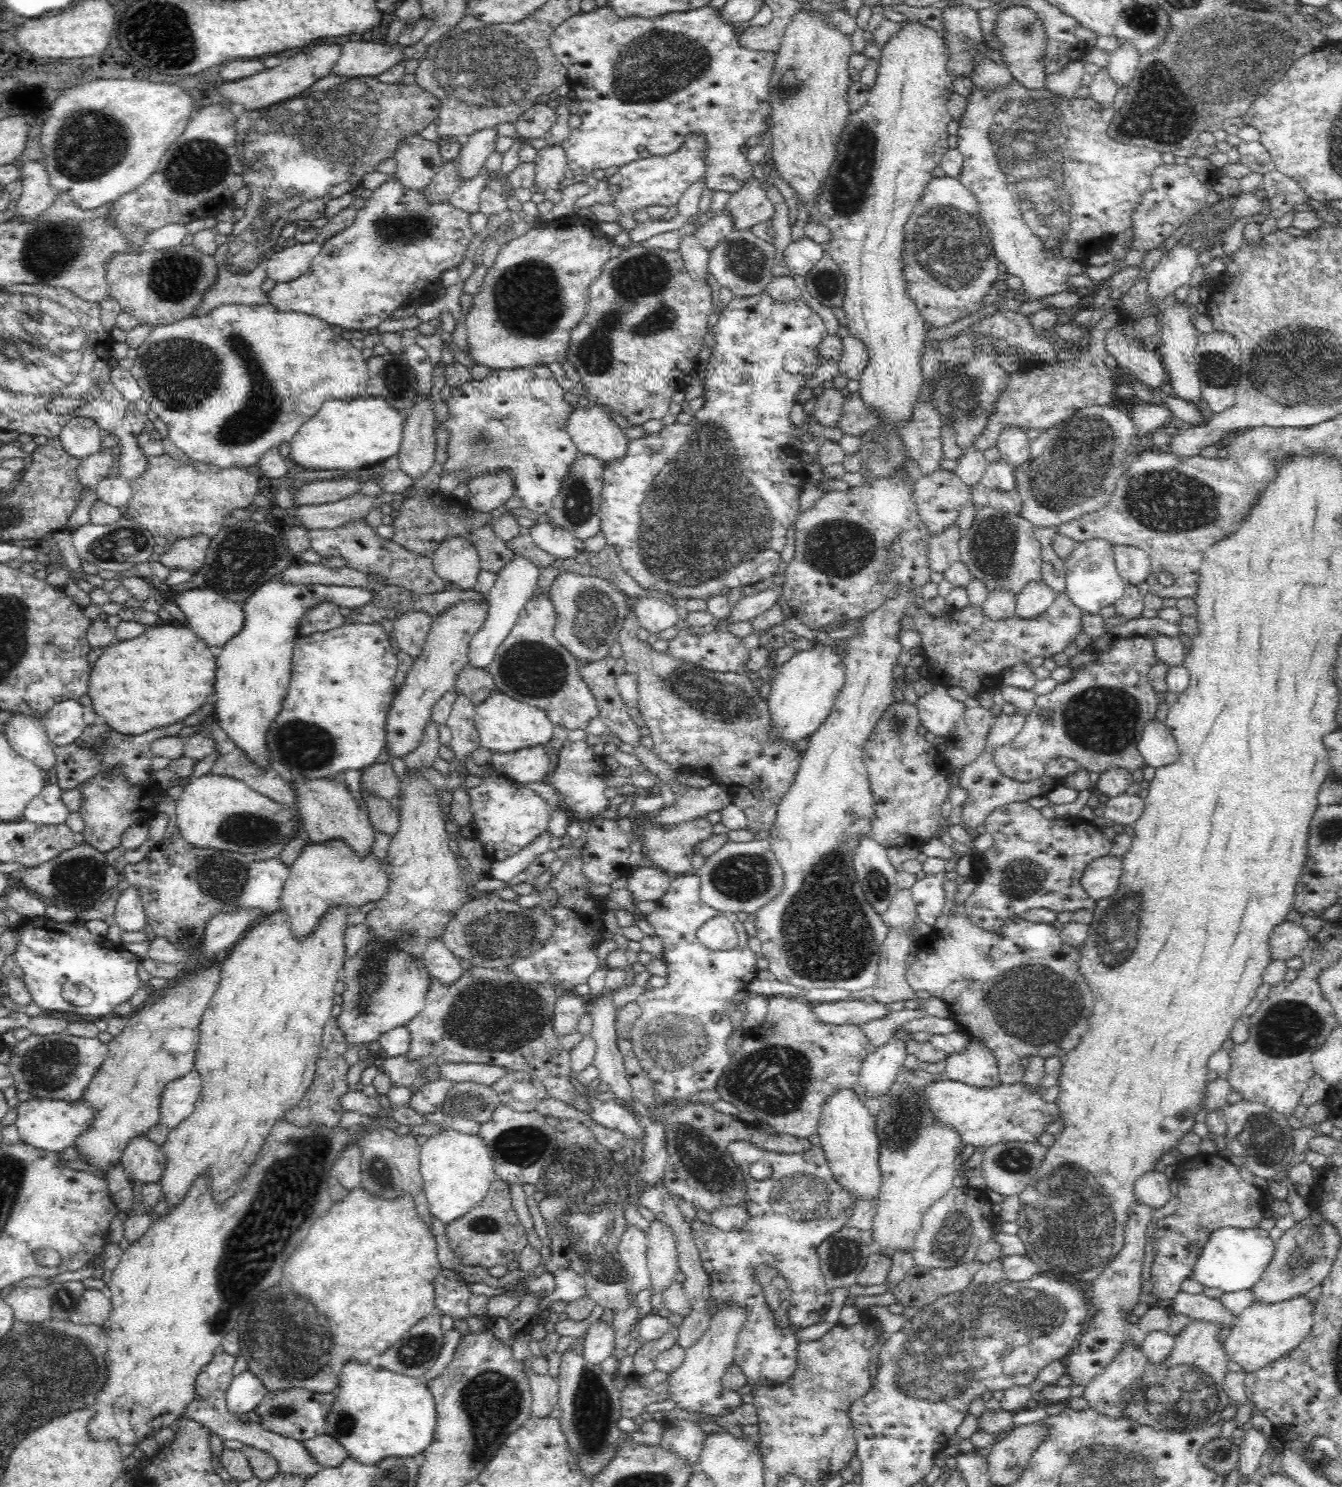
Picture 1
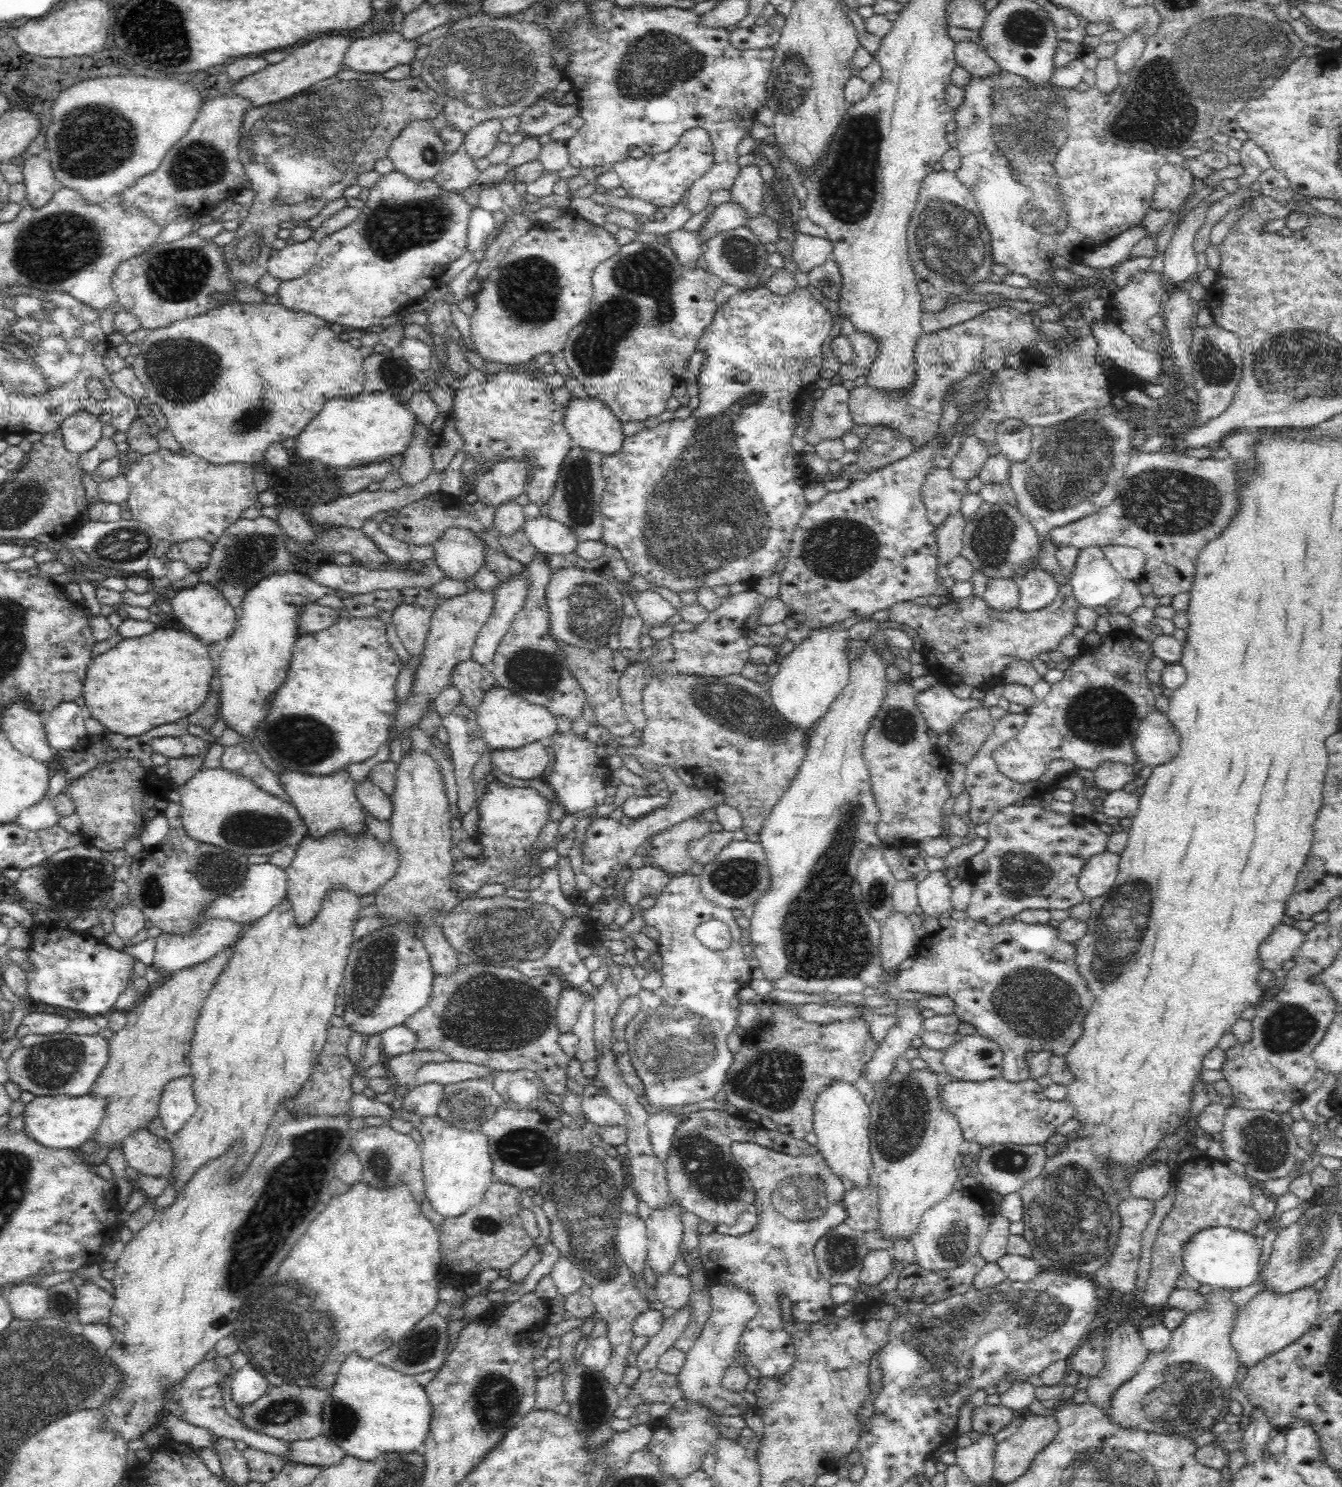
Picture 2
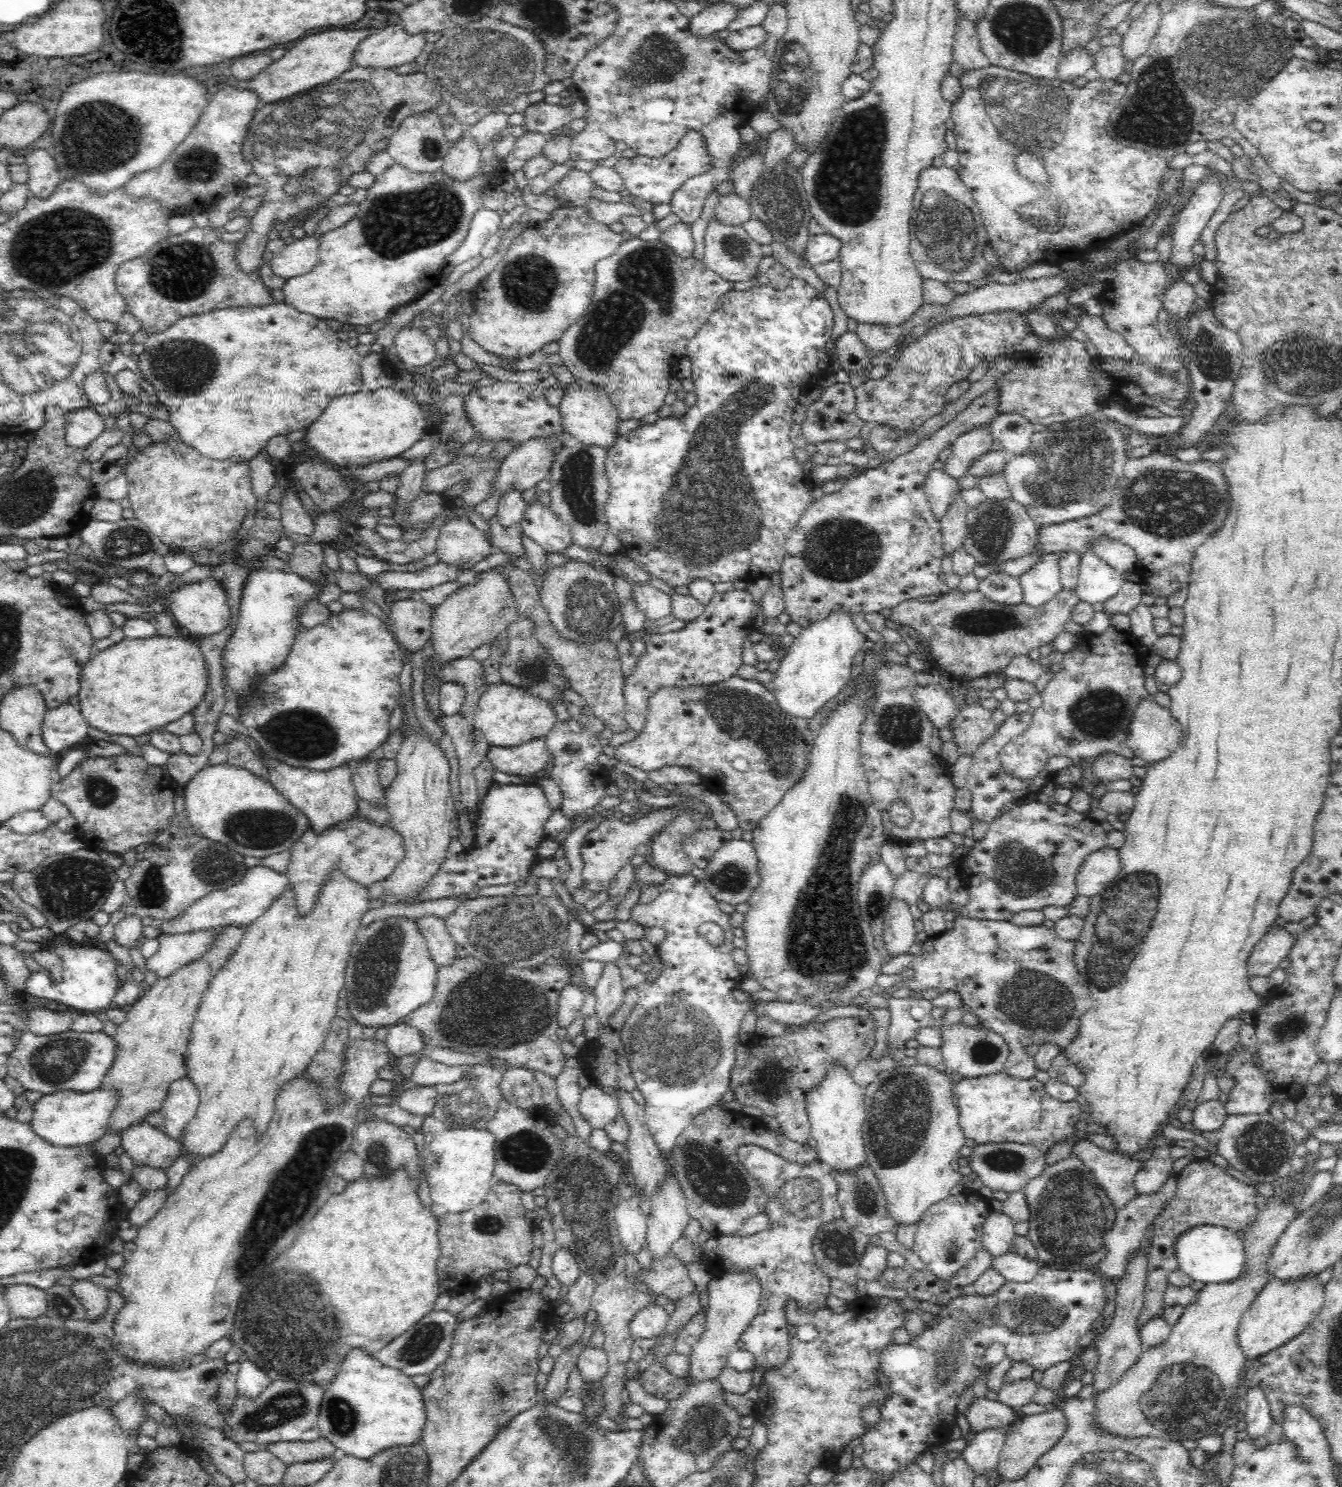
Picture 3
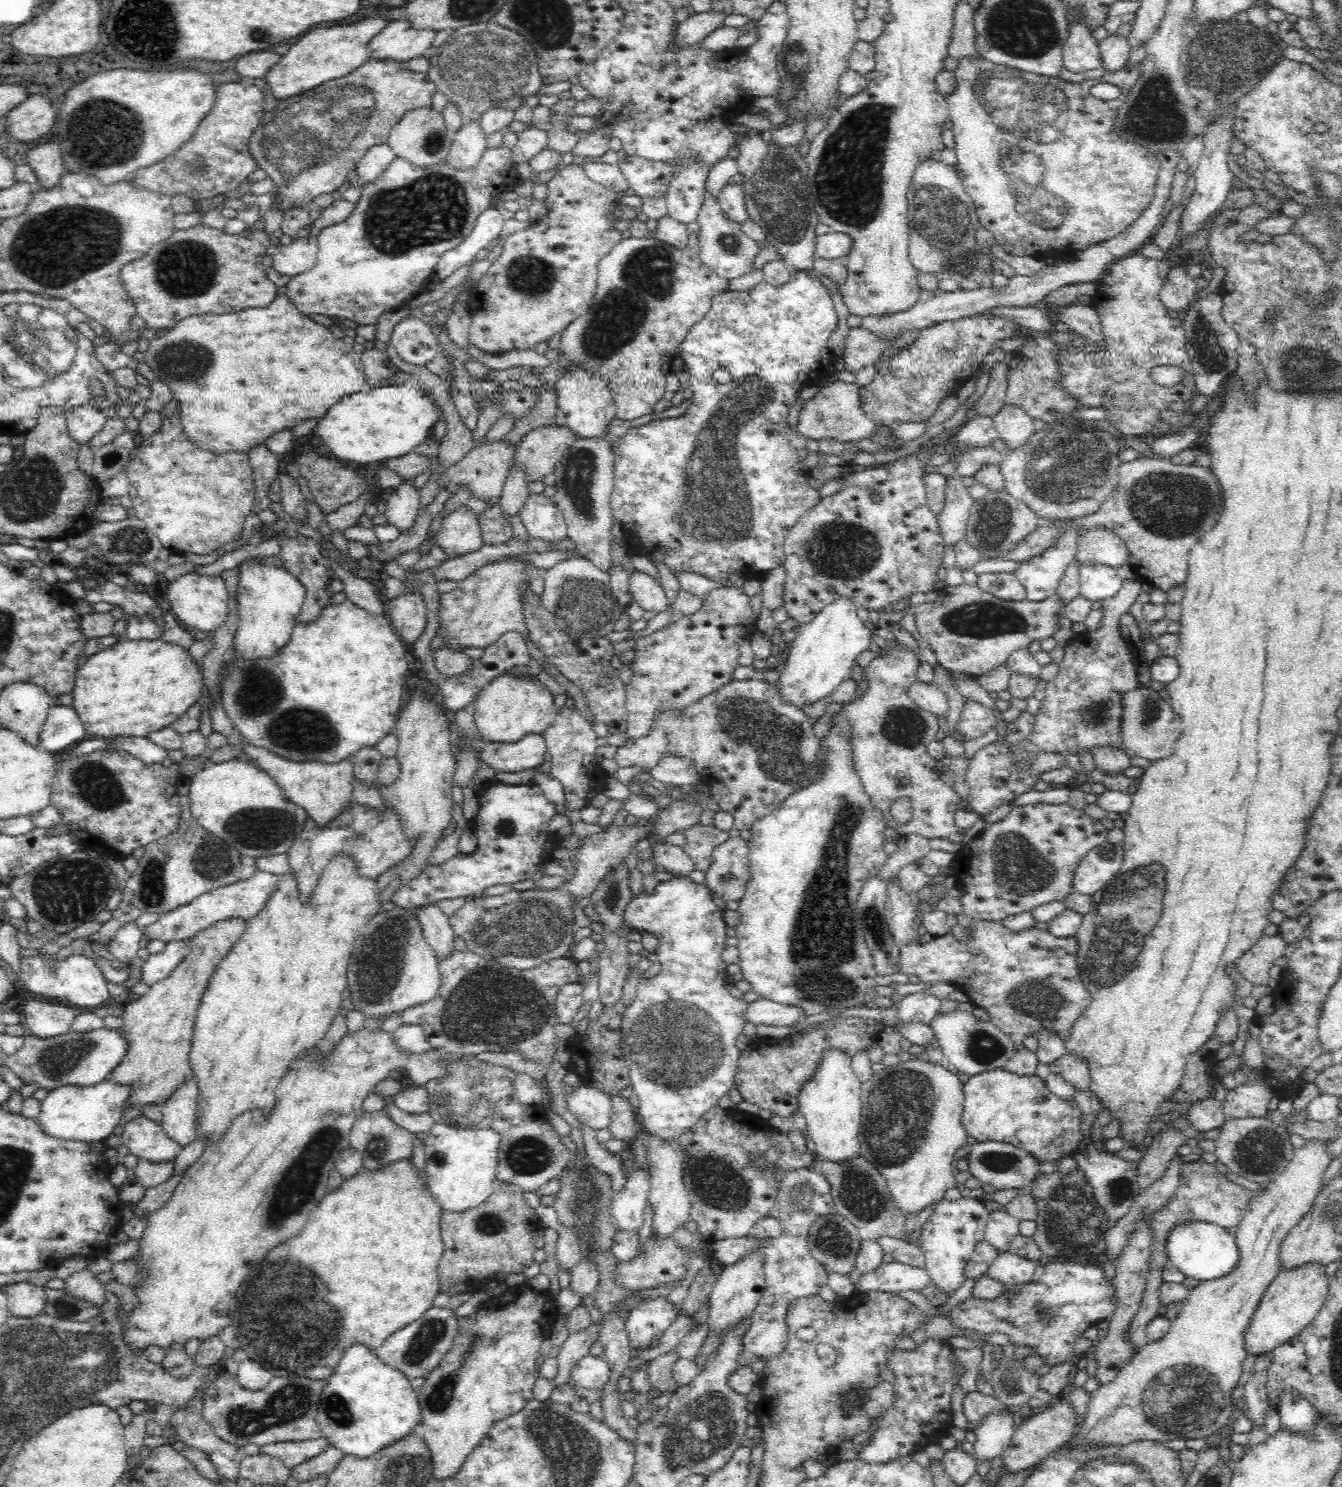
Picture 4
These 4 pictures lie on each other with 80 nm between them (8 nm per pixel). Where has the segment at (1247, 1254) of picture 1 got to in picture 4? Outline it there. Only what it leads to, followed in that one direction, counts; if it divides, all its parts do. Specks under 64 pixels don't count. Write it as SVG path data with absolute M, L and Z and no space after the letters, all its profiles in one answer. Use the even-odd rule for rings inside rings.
M1194 1220L1190 1223L1177 1224L1166 1239L1165 1251L1169 1263L1178 1268L1184 1277L1197 1281L1208 1281L1228 1275L1238 1263L1238 1247L1235 1236L1225 1227L1209 1222Z

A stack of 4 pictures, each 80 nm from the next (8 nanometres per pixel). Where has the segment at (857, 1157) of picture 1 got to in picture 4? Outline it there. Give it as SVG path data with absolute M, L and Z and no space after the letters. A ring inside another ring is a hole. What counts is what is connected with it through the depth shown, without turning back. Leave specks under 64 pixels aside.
M826 1050L817 1064L817 1072L804 1084L798 1092L798 1106L805 1117L808 1126L808 1135L814 1141L816 1150L815 1159L830 1160L831 1163L843 1163L846 1160L854 1159L860 1151L857 1142L861 1120L861 1082L851 1067L851 1057L842 1050Z

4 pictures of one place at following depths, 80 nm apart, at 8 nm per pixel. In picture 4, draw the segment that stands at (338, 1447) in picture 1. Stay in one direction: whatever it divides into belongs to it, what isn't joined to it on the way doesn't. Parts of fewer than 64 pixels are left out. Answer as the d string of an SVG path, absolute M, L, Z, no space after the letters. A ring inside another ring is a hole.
M324 1437L316 1440L305 1440L302 1442L281 1442L260 1446L260 1452L280 1459L286 1468L292 1470L295 1466L302 1464L314 1456L318 1456L328 1442Z

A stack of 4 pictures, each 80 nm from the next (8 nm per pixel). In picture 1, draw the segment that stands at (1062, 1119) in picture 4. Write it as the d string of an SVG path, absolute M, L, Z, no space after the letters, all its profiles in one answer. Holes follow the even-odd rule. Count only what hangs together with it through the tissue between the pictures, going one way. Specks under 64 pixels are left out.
M944 1078L928 1082L923 1096L938 1124L952 1127L964 1145L980 1149L1000 1142L1032 1142L1047 1132L1047 1125L1061 1120L1057 1104L1046 1102L1040 1088L1027 1088L1018 1081L1014 1084L1000 1083L991 1088L978 1088Z

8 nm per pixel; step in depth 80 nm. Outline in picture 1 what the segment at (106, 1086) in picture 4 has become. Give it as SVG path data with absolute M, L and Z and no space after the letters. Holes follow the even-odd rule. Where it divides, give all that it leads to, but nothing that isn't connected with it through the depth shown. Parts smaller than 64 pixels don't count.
M33 1097L19 1103L15 1121L22 1143L40 1151L60 1153L78 1142L78 1138L90 1128L95 1111L82 1099L67 1102Z

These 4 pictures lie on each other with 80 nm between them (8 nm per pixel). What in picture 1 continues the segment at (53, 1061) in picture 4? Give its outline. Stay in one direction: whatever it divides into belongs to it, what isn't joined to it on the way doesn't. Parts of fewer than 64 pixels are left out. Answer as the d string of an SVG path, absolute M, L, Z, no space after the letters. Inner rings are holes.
M67 1030L46 1036L32 1034L13 1046L7 1067L10 1069L10 1074L18 1091L29 1092L33 1097L42 1099L74 1102L74 1100L79 1100L83 1096L83 1092L86 1092L86 1087L102 1066L108 1051L108 1045L100 1041L98 1037L72 1036Z

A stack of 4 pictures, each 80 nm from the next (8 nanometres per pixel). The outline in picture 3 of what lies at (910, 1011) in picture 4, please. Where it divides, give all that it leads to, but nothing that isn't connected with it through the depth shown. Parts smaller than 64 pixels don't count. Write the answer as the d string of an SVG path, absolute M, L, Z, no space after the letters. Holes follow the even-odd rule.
M908 996L892 998L889 1004L890 1025L887 1046L903 1046L906 1040L914 1038L914 1032L930 1024L931 1012L936 1007L924 997Z

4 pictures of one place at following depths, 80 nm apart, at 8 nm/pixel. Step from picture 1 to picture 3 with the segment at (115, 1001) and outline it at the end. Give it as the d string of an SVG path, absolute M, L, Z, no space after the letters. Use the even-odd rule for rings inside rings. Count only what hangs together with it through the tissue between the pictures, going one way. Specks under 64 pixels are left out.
M64 944L54 948L54 952L58 956L62 956L64 962L64 974L60 982L54 982L50 978L48 972L42 972L38 976L34 976L33 972L29 972L25 983L24 990L36 996L36 998L46 998L46 1000L56 1000L60 1004L72 1006L76 1010L86 1010L94 1014L94 1010L108 1009L112 1006L110 1002L114 1000L114 994L118 990L118 978L116 978L116 968L114 962L110 960L110 956L102 950L96 950L92 946L84 946L84 944Z

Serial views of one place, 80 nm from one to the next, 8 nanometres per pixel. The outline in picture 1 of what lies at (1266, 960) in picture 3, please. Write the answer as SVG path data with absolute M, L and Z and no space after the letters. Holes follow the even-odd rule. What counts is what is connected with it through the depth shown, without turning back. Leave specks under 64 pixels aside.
M1284 921L1274 928L1268 940L1270 960L1286 961L1298 956L1306 946L1308 932L1299 923Z

